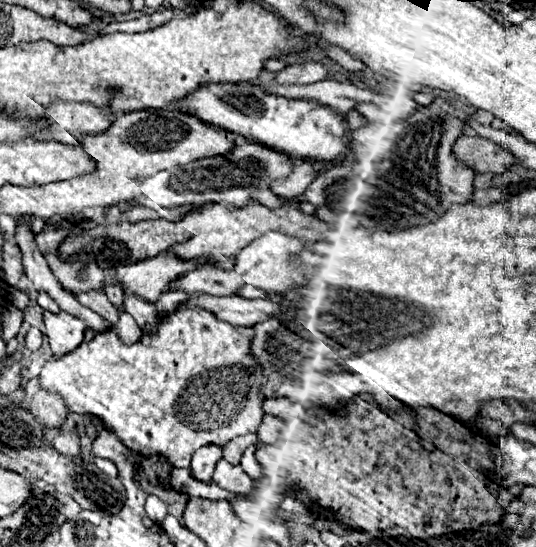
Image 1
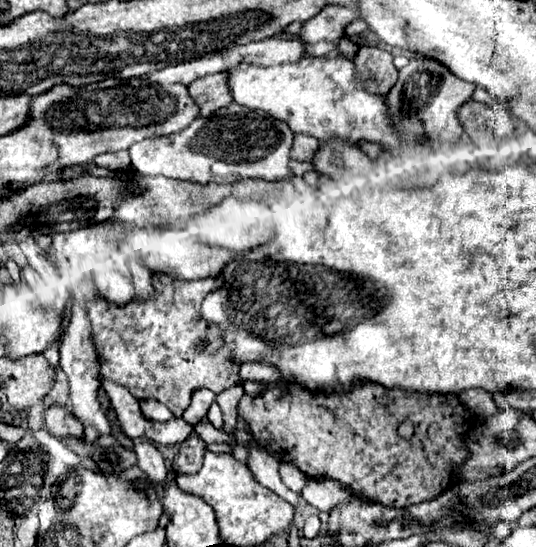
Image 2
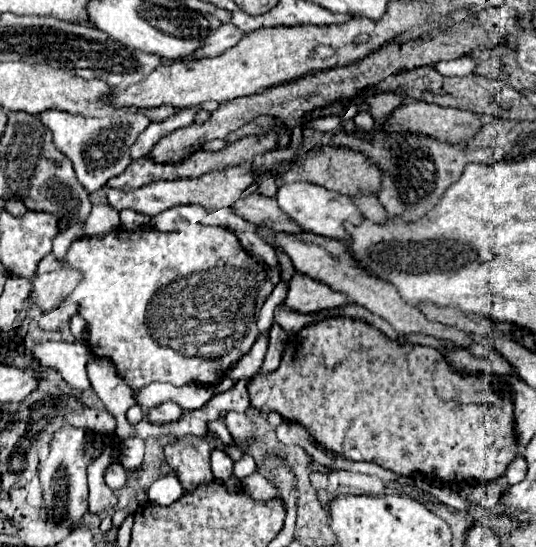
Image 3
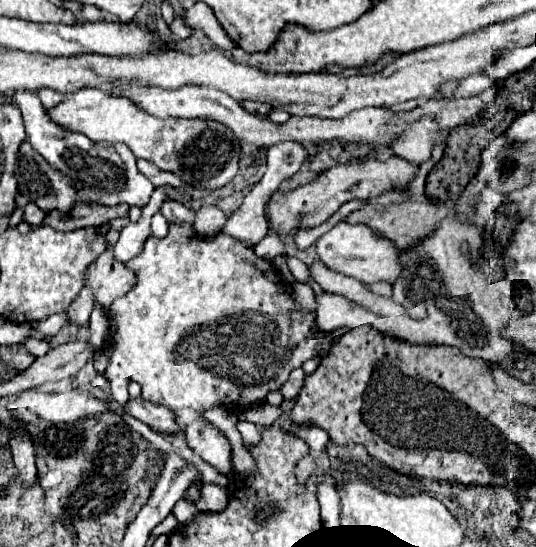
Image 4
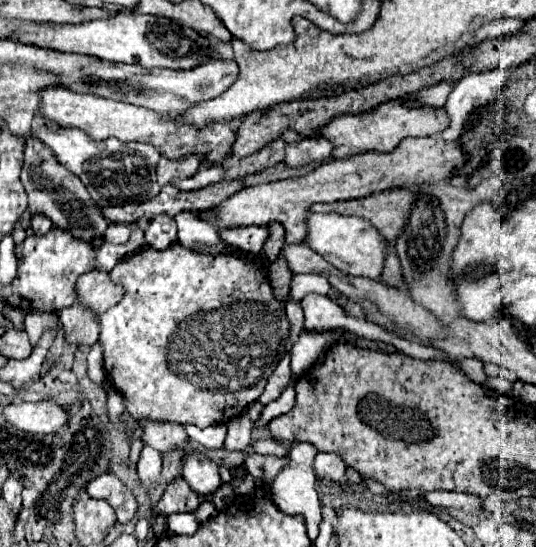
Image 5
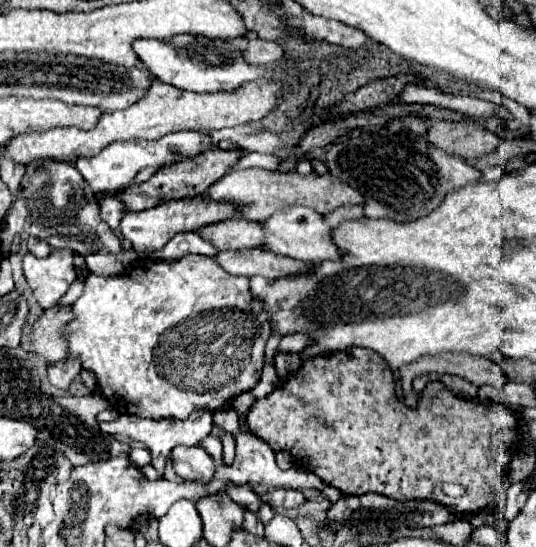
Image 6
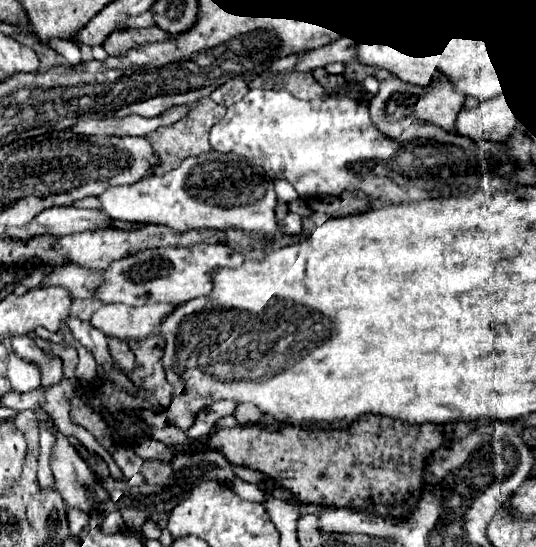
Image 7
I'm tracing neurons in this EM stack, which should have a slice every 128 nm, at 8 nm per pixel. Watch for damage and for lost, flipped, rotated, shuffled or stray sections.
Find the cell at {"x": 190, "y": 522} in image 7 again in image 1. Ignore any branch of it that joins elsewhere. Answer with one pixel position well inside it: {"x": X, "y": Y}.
{"x": 237, "y": 545}

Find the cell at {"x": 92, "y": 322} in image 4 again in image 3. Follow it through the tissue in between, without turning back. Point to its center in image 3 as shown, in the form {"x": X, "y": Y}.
{"x": 78, "y": 326}

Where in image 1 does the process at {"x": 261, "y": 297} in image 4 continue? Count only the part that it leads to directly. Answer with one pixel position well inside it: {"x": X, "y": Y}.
{"x": 192, "y": 384}

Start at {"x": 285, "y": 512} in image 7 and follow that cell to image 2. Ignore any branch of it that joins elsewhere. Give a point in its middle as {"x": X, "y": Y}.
{"x": 266, "y": 469}

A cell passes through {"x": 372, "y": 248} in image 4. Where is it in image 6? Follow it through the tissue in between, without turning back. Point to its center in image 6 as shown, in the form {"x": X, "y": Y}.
{"x": 299, "y": 232}

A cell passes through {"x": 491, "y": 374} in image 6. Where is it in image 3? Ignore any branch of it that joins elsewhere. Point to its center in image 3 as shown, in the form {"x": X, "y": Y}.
{"x": 327, "y": 260}

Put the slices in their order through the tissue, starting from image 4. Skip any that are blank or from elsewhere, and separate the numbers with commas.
4, 5, 3, 6, 1, 2, 7

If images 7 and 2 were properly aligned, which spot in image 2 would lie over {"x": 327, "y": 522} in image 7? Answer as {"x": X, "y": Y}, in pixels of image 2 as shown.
{"x": 332, "y": 497}

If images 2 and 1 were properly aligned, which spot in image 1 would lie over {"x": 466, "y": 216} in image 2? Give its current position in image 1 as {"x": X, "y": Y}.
{"x": 463, "y": 243}

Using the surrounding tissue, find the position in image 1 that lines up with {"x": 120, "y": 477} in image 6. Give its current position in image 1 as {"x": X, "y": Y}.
{"x": 131, "y": 524}

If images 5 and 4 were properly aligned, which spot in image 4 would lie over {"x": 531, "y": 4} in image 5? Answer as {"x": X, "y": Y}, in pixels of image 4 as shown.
{"x": 521, "y": 6}

